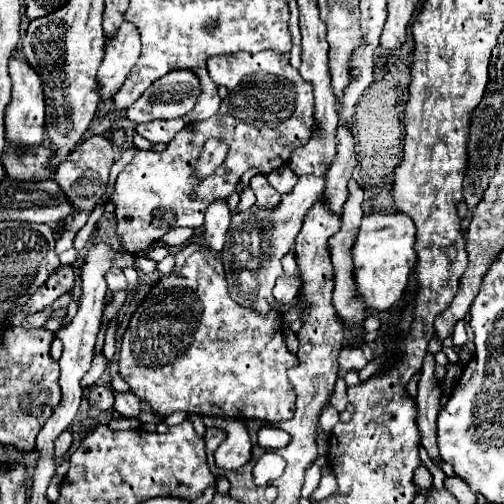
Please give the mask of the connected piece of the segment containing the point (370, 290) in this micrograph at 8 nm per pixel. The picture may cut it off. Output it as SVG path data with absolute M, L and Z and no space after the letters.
M374 213L362 219L358 239L352 249L354 257L354 281L358 293L364 297L368 309L388 311L398 305L408 287L410 271L416 265L414 251L416 227L414 221L404 213Z

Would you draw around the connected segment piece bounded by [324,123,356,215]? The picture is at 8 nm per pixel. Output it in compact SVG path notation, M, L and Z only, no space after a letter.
M338 125L338 155L332 163L332 167L326 171L326 187L324 197L328 197L328 207L336 211L336 215L342 213L342 205L348 199L346 183L352 175L352 167L356 165L356 153L354 153L354 137L344 125Z

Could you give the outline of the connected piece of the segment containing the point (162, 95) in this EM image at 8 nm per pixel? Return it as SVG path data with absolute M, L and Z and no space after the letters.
M180 69L164 75L152 87L148 87L138 101L126 109L126 117L134 123L146 123L154 119L184 117L194 109L200 95L200 81L194 73Z

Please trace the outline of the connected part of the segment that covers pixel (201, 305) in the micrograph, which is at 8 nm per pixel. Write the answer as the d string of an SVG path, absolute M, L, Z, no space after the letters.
M192 243L176 253L174 271L160 279L132 315L118 355L120 375L124 375L132 393L138 399L146 399L152 411L162 417L174 411L186 411L202 417L262 419L266 423L286 421L296 409L296 391L288 383L286 371L296 367L298 359L286 349L280 327L280 313L270 311L262 317L232 301L226 289L222 261L208 247Z

